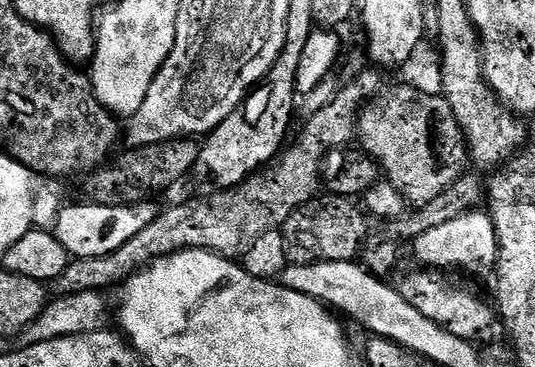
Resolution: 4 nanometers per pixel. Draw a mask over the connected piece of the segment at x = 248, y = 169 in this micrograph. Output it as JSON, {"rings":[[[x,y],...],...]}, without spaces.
{"rings":[[[298,17],[288,20],[287,43],[270,73],[248,94],[241,109],[230,114],[200,146],[194,169],[196,177],[217,179],[217,185],[223,189],[235,187],[268,166],[280,154],[295,107],[295,83],[299,79],[300,61],[310,32]]]}

